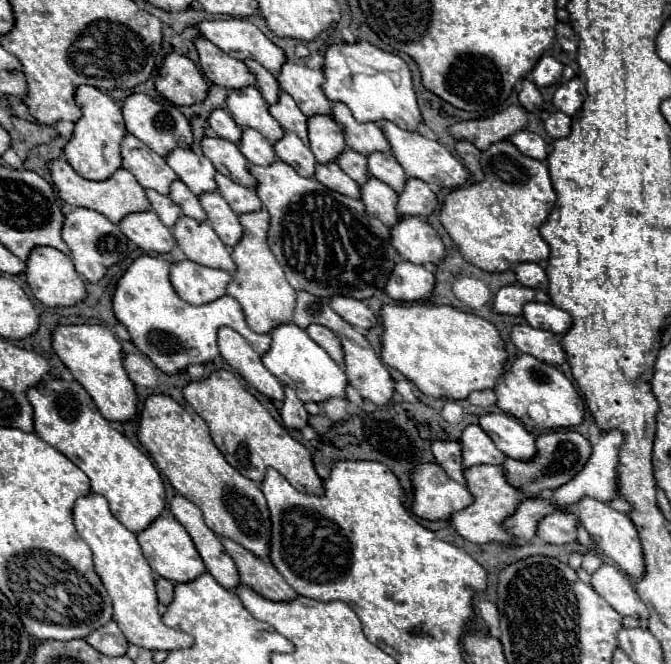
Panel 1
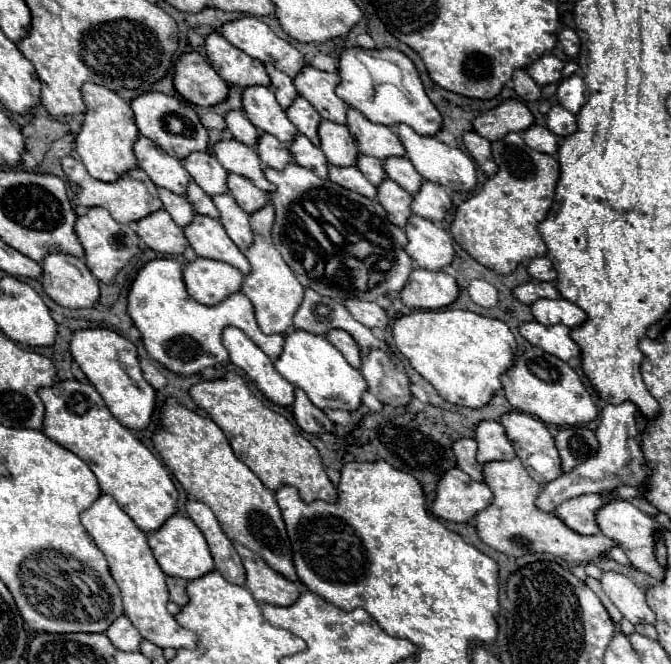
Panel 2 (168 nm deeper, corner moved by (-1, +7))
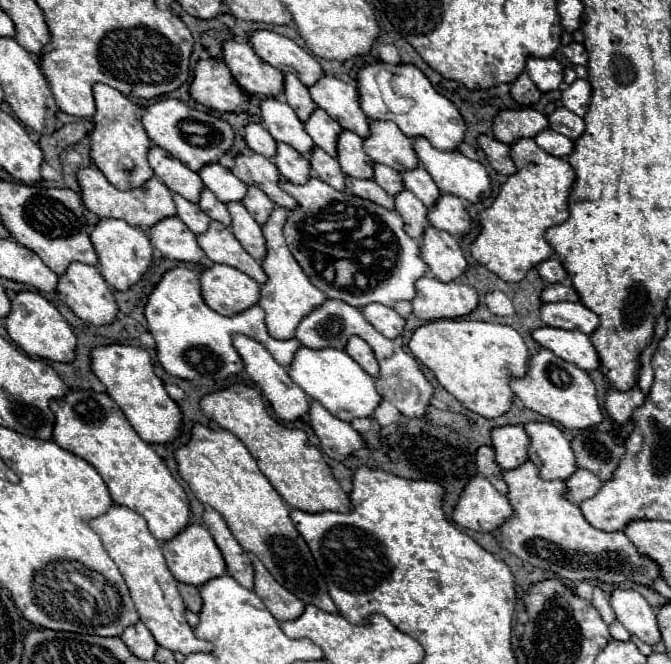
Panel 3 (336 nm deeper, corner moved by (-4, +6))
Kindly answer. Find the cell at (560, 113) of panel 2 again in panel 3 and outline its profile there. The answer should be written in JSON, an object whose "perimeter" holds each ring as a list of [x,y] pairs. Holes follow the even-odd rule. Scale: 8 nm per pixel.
{"perimeter":[[[558,107],[558,109],[548,117],[548,121],[550,121],[550,127],[552,127],[554,131],[566,135],[566,137],[572,139],[572,141],[576,141],[576,139],[584,133],[584,127],[586,127],[586,125],[584,125],[584,119],[578,117],[578,115],[574,115],[574,113],[568,111],[566,107]]]}

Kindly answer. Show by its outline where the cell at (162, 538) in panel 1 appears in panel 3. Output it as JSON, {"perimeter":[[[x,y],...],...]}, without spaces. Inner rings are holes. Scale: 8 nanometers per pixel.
{"perimeter":[[[188,525],[182,533],[178,533],[174,539],[162,543],[162,551],[164,551],[164,559],[168,563],[168,569],[172,571],[172,575],[180,581],[180,583],[188,583],[188,585],[204,585],[214,577],[224,575],[226,569],[226,561],[222,557],[222,551],[218,549],[218,545],[214,543],[212,535],[208,533],[208,529],[204,525]]]}

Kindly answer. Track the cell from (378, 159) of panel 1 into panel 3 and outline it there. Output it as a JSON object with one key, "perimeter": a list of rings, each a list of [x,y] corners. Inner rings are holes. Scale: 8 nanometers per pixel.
{"perimeter":[[[418,167],[418,169],[402,173],[402,177],[404,177],[404,187],[408,191],[412,191],[426,207],[436,205],[436,201],[440,197],[440,189],[436,187],[436,183],[432,181],[432,177],[428,175],[426,169]]]}

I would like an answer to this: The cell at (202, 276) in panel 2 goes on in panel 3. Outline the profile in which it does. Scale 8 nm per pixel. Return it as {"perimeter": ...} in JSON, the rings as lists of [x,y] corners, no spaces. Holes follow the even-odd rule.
{"perimeter":[[[212,265],[200,281],[206,305],[220,315],[238,315],[260,301],[260,285],[230,265]]]}

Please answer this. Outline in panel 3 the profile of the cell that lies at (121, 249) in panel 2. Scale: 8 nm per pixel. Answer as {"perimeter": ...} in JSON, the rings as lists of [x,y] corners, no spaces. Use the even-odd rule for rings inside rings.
{"perimeter":[[[100,219],[90,233],[90,239],[98,253],[98,269],[102,277],[108,281],[108,285],[112,285],[118,291],[126,291],[128,287],[138,283],[152,263],[152,243],[148,239],[148,233],[128,225],[126,221]]]}

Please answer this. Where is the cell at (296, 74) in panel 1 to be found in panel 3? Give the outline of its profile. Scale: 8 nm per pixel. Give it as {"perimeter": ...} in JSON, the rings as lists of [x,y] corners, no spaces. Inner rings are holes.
{"perimeter":[[[322,77],[316,85],[310,87],[312,99],[320,109],[324,109],[334,121],[344,129],[358,133],[362,139],[370,135],[370,123],[358,101],[358,87],[336,77]]]}

